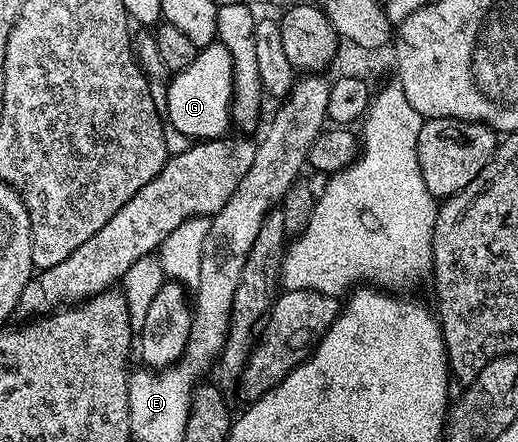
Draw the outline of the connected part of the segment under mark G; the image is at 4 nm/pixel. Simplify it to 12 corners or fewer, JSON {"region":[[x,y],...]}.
{"region":[[200,49],[168,84],[169,126],[193,142],[230,131],[233,59]]}

